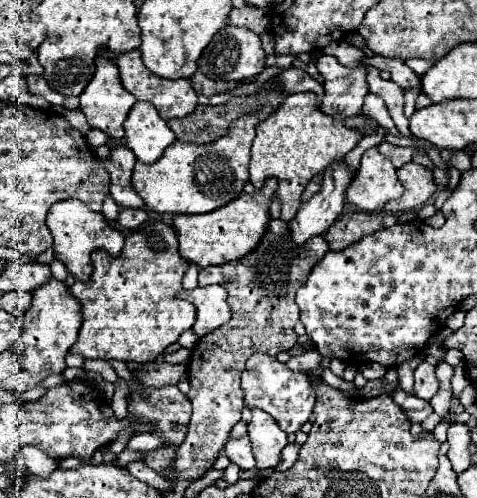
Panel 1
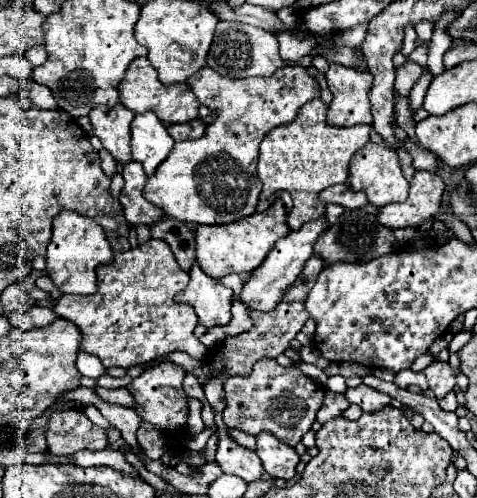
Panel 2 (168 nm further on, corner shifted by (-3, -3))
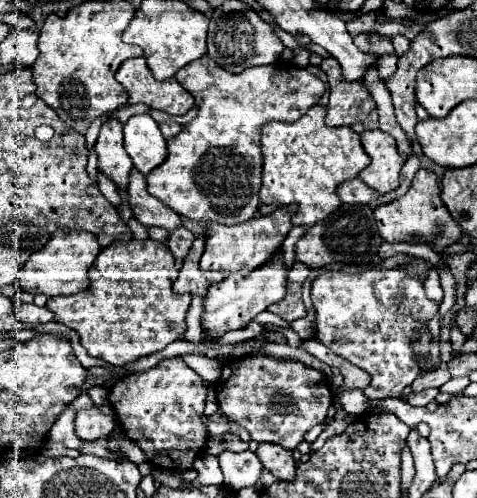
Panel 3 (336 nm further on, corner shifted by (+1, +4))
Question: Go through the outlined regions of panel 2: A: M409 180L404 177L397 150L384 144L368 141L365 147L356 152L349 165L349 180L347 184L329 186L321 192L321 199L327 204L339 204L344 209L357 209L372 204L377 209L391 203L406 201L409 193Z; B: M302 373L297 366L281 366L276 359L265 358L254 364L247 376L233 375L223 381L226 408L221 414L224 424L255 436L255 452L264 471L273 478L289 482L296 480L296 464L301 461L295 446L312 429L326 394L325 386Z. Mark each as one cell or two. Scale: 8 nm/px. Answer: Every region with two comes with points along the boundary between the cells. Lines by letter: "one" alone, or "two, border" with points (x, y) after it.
A: two, border (347, 182), (354, 190), (361, 191), (369, 202)
B: two, border (256, 437), (262, 431), (268, 431), (283, 443), (294, 448)

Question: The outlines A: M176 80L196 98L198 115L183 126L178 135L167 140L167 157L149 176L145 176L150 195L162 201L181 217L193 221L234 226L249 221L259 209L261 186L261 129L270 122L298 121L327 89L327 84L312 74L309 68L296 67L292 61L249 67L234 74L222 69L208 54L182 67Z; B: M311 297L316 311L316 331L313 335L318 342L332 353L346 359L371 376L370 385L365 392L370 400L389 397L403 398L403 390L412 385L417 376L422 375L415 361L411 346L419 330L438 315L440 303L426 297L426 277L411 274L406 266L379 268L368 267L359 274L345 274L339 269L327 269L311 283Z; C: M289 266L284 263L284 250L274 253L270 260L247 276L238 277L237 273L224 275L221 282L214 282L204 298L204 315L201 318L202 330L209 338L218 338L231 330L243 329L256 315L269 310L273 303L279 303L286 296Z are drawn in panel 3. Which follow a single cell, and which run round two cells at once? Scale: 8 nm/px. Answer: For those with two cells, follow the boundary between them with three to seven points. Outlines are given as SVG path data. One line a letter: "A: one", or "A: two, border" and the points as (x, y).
A: one
B: one
C: one

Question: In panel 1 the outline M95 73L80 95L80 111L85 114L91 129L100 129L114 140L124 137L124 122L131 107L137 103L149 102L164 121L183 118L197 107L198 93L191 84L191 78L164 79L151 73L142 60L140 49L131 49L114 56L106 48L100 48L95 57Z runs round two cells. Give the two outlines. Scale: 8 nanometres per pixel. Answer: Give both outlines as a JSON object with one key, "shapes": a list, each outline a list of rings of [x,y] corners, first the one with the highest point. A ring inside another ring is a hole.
{"shapes":[[[[100,48],[98,55],[95,57],[95,73],[89,84],[80,95],[80,111],[85,114],[91,129],[100,129],[114,140],[124,137],[124,122],[131,107],[137,103],[133,93],[129,93],[123,84],[119,74],[119,69],[115,63],[113,52],[106,48]]],[[[131,49],[117,54],[115,63],[119,69],[123,87],[133,93],[137,101],[149,102],[155,108],[164,121],[175,118],[183,118],[193,112],[197,107],[198,93],[191,84],[191,78],[164,79],[151,73],[142,60],[140,49]]]]}

